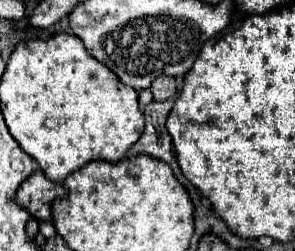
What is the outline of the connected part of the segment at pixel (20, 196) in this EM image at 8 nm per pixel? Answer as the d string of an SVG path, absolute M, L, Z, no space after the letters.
M37 170L27 180L21 182L17 190L17 202L25 206L33 214L33 218L51 222L51 204L59 196L59 190L63 196L65 188L63 186L59 188L55 182L47 180L41 170Z

